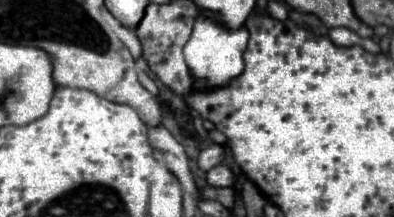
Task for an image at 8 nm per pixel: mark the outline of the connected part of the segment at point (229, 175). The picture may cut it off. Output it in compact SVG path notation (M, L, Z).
M216 165L206 173L206 183L212 187L232 187L234 173L226 165Z

